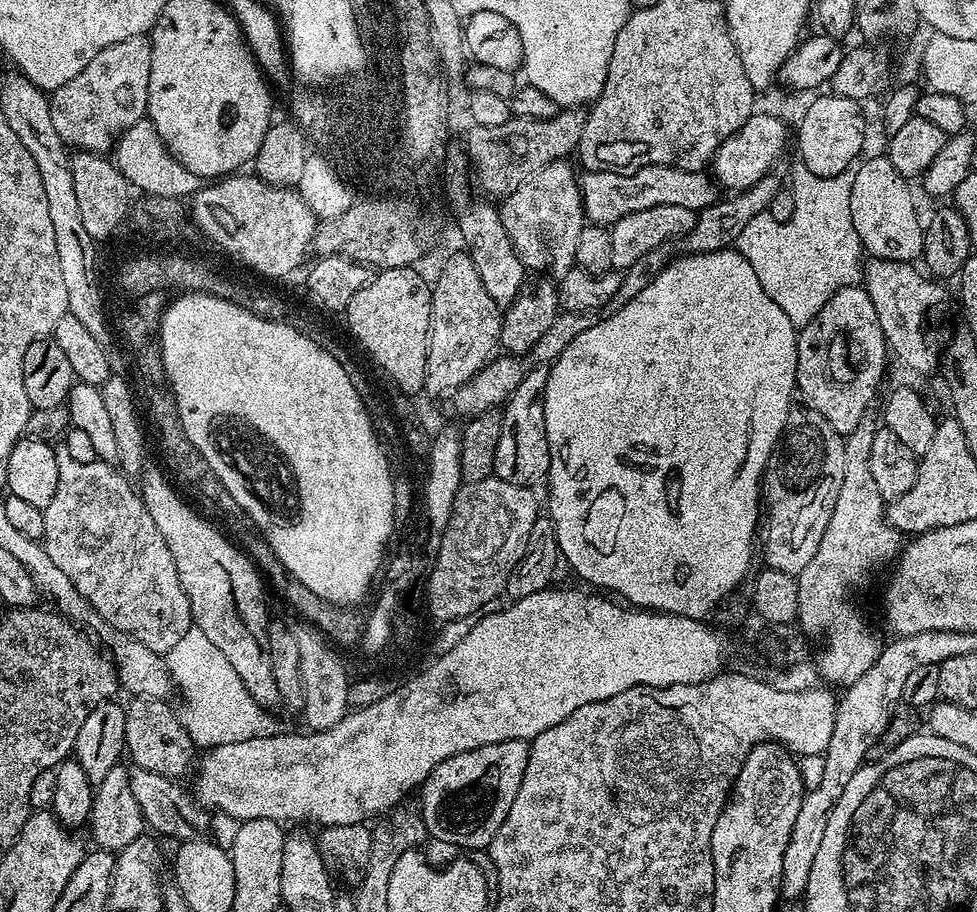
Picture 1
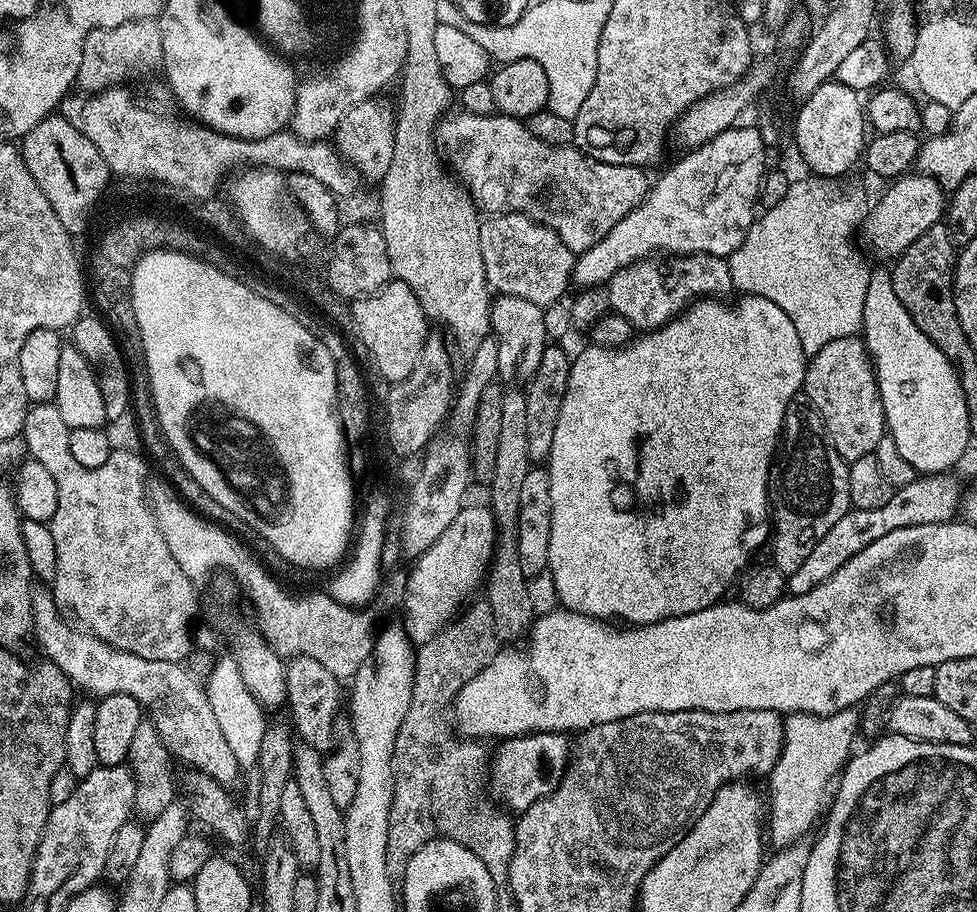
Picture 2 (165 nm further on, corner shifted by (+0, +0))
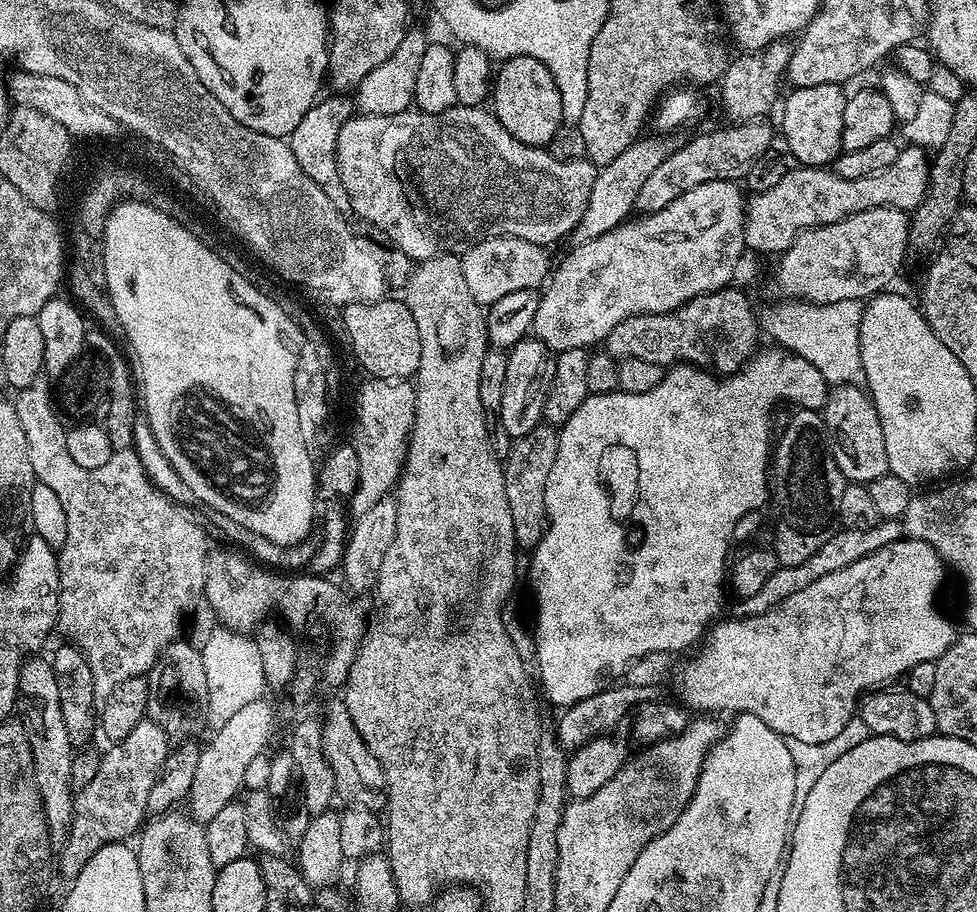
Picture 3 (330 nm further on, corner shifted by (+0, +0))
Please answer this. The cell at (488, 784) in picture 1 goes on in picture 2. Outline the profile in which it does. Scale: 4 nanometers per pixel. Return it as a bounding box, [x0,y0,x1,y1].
[490,732,570,813]

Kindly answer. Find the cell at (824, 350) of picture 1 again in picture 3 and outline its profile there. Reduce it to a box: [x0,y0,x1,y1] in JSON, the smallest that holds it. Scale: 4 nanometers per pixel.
[822,384,889,486]

